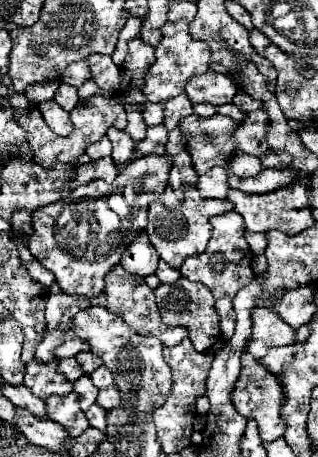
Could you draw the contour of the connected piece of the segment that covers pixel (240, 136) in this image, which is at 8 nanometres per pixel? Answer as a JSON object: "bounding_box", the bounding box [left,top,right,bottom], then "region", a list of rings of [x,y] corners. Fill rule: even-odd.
{"bounding_box":[233,110,291,168],"region":[[[255,110],[253,114],[247,114],[237,132],[233,134],[237,146],[245,154],[257,156],[265,168],[287,168],[291,164],[291,156],[287,154],[277,154],[269,148],[267,144],[267,112],[265,110]]]}

